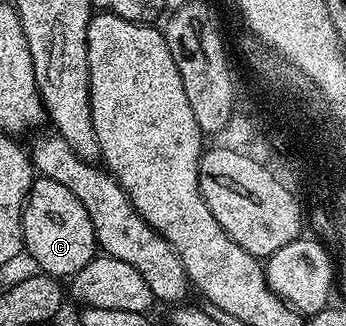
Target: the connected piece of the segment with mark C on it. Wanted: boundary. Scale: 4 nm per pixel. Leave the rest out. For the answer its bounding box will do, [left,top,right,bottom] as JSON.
[21,176,98,278]

